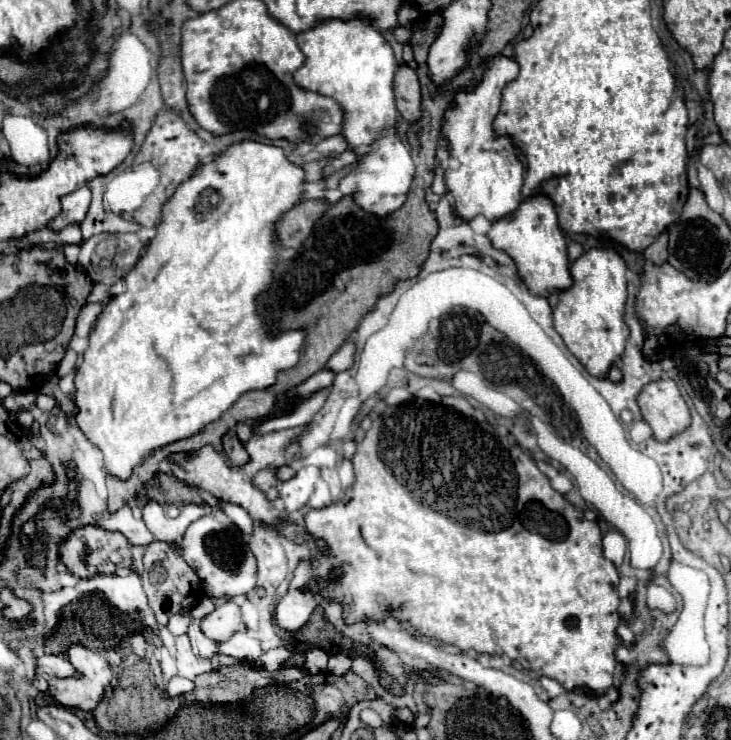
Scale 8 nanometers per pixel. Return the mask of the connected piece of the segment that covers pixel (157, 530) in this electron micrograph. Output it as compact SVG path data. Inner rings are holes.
M149 502L143 508L143 520L145 520L147 528L151 530L151 534L157 540L173 544L173 546L177 546L183 540L183 534L189 528L189 524L195 522L197 518L201 518L203 514L205 514L205 508L197 506L197 504L181 506L181 514L177 518L167 518L163 514L161 504L157 504L157 502Z

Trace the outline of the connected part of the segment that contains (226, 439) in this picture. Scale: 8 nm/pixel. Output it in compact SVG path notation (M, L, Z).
M229 432L229 434L223 436L223 448L225 448L225 456L227 456L227 460L231 462L231 466L239 468L239 466L243 466L243 464L249 462L247 450L245 450L243 444L235 438L233 432Z

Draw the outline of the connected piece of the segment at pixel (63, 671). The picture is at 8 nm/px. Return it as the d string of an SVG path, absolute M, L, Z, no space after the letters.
M44 655L39 658L39 672L43 672L49 676L49 680L52 677L78 677L77 671L73 665L67 661L63 655Z

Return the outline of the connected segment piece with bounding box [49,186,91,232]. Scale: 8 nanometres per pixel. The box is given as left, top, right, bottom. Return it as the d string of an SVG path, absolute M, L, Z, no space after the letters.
M81 186L77 188L75 192L67 194L61 198L61 212L53 218L53 222L49 224L53 232L59 232L63 230L65 226L69 224L79 224L85 214L87 214L87 208L89 208L89 202L91 202L91 192L87 186Z

